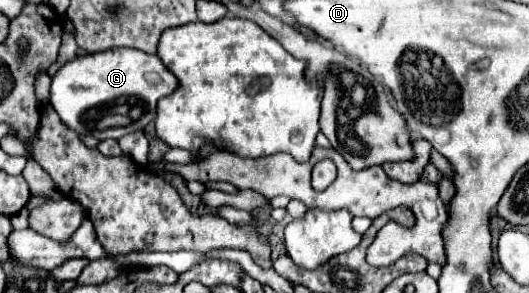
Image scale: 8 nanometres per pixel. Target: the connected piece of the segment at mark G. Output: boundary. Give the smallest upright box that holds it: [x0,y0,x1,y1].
[51,48,177,140]

